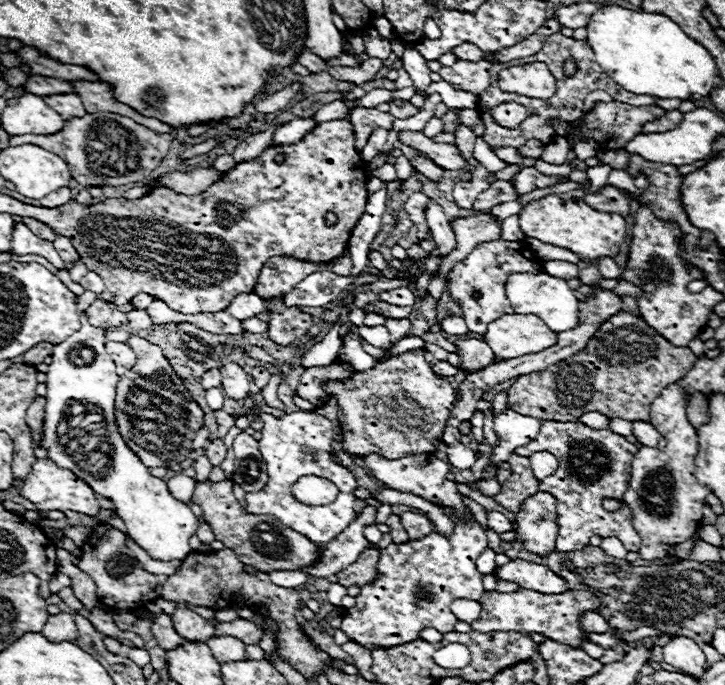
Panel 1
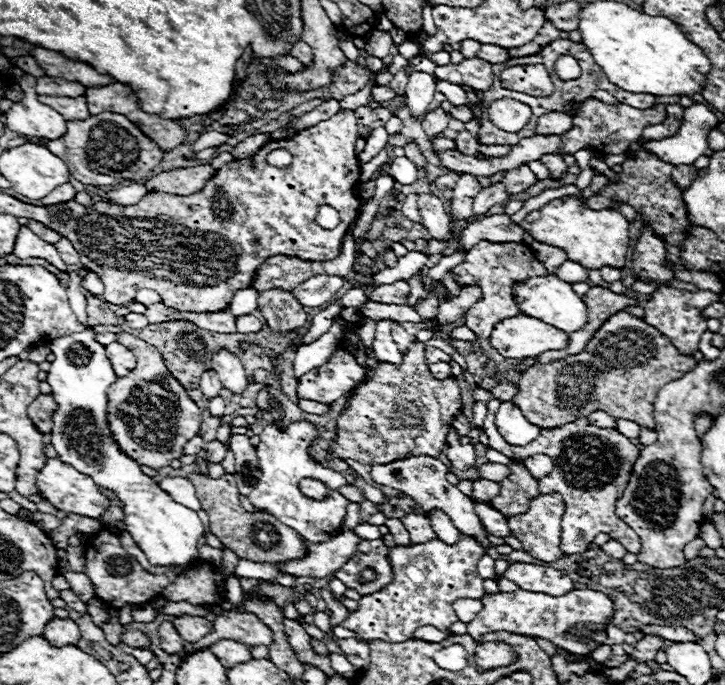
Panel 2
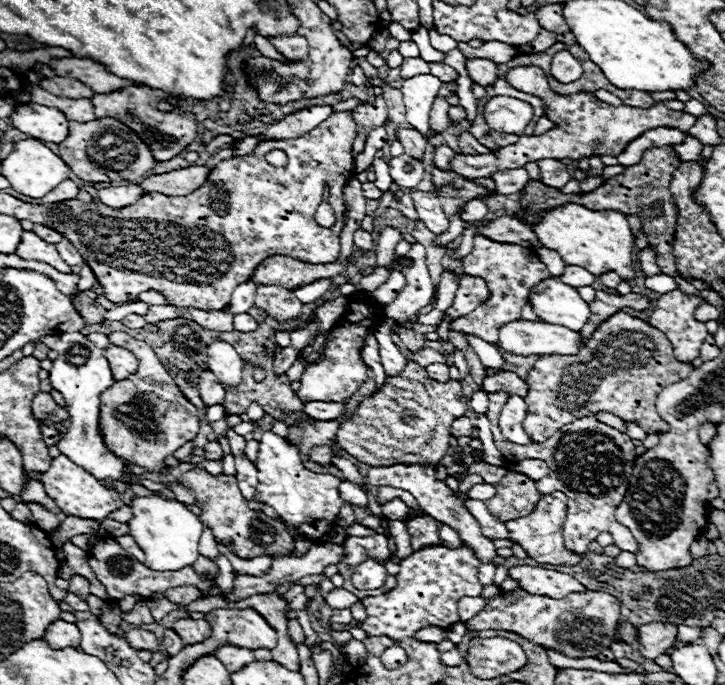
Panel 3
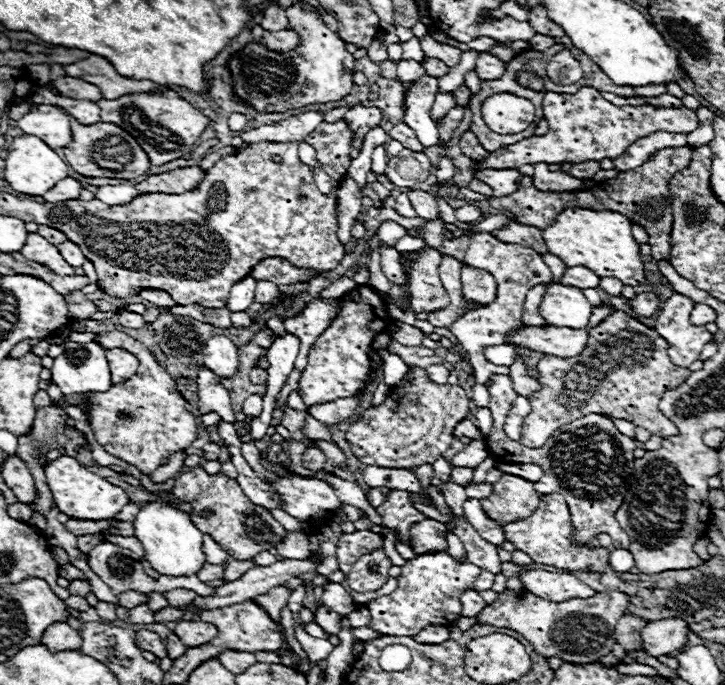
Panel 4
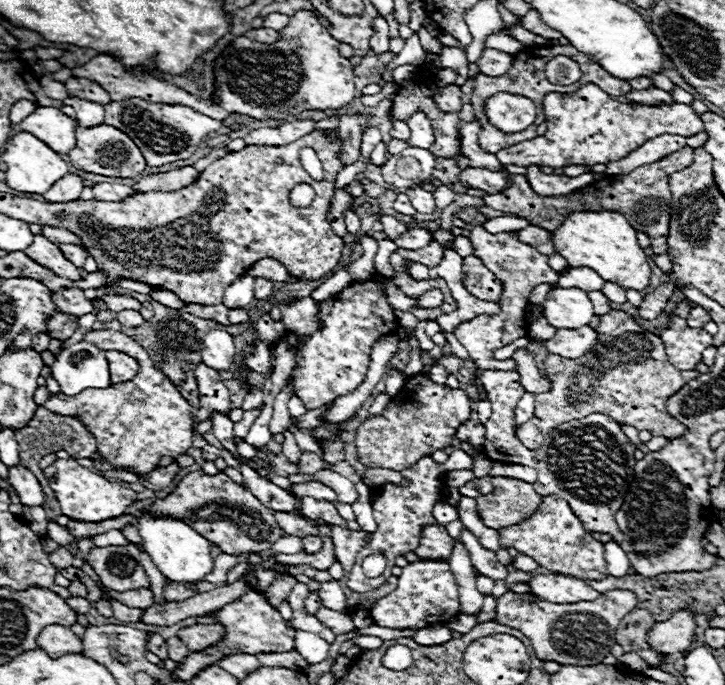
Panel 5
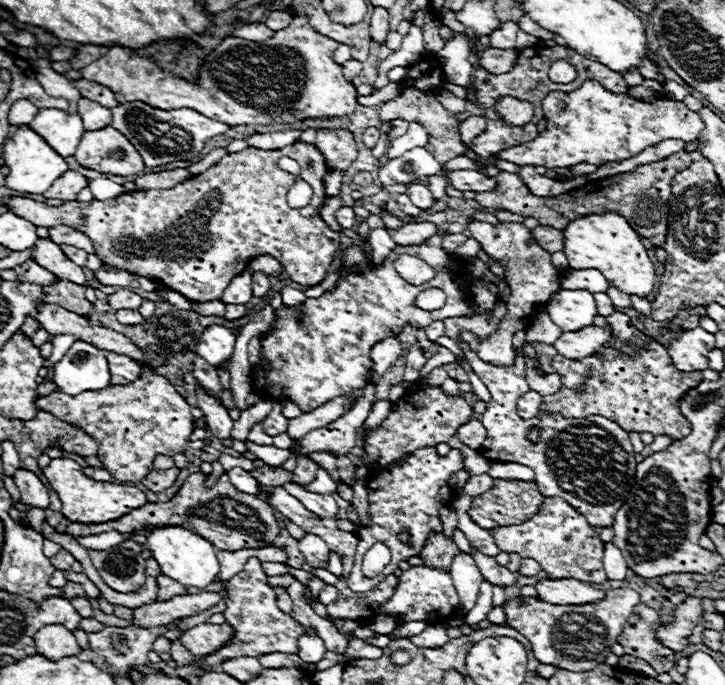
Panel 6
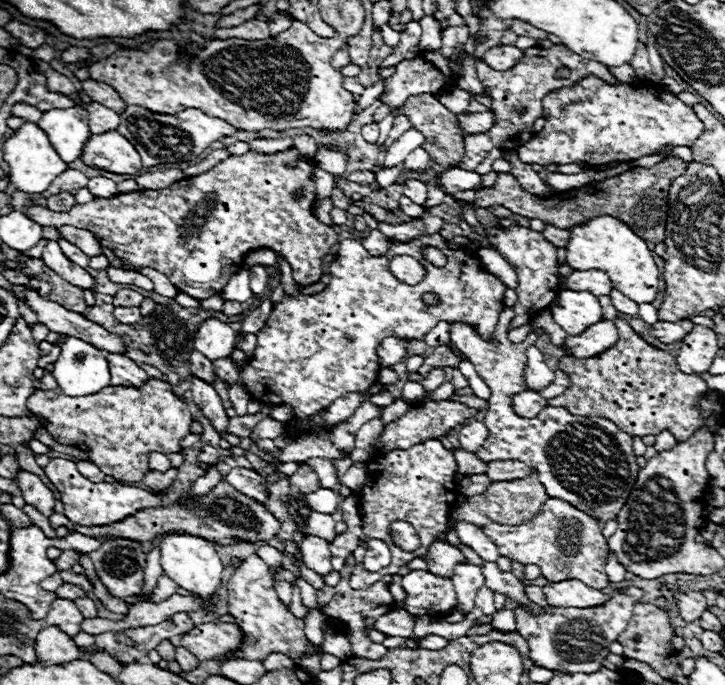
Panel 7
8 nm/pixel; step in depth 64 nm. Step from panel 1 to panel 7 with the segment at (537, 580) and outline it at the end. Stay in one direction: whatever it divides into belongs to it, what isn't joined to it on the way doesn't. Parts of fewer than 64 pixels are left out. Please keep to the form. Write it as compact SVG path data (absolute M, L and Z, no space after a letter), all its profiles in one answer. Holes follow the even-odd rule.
M564 580L564 582L556 582L556 584L548 582L546 586L542 586L542 592L544 592L550 606L588 608L588 606L600 606L600 604L608 602L615 593L624 593L625 588L606 594L602 590L586 586L580 580Z

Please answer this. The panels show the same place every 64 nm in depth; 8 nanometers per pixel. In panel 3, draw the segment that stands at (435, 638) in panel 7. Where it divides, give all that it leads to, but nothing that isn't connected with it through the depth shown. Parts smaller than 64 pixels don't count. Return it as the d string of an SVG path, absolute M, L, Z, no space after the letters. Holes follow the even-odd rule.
M428 626L428 628L416 632L416 640L420 640L420 642L436 642L438 644L438 642L446 640L446 630L440 630L438 626Z

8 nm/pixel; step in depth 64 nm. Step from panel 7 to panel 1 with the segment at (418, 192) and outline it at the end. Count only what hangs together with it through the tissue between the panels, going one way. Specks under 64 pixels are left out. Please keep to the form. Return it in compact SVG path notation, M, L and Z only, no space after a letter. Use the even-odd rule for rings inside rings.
M430 200L428 208L426 208L426 220L428 220L430 236L440 252L440 256L448 256L456 248L456 236L450 228L450 222L444 216L442 208L434 200Z

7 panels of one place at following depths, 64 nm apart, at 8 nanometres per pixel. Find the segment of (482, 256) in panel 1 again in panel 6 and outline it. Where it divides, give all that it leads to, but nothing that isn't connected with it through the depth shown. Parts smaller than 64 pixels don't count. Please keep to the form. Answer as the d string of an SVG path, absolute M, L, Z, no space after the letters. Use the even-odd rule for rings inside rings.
M470 220L468 230L470 230L470 236L480 242L482 252L488 258L502 264L504 280L510 288L510 294L506 298L506 310L508 310L506 316L498 322L498 328L486 340L478 342L478 338L468 330L462 330L460 338L464 338L464 342L472 342L472 350L476 350L480 360L494 364L494 366L512 366L514 364L514 350L512 350L514 334L524 330L530 324L528 318L534 314L534 308L538 304L548 302L550 294L560 290L560 282L558 282L560 272L550 262L552 254L542 250L536 244L536 240L530 236L530 230L524 228L522 224L516 224L516 222L500 224L500 226L494 226L494 230L492 230L492 224L488 224L488 222Z

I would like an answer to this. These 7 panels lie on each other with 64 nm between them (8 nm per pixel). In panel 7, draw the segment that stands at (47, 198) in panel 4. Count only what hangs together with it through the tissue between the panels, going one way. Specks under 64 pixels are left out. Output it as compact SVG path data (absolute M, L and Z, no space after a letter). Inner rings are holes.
M68 168L68 170L64 170L64 174L60 174L60 176L52 182L52 186L50 186L42 196L44 196L44 198L50 198L50 196L56 196L56 194L60 194L60 192L68 192L68 194L74 196L80 188L86 188L86 184L88 184L88 178L86 178L82 172Z

